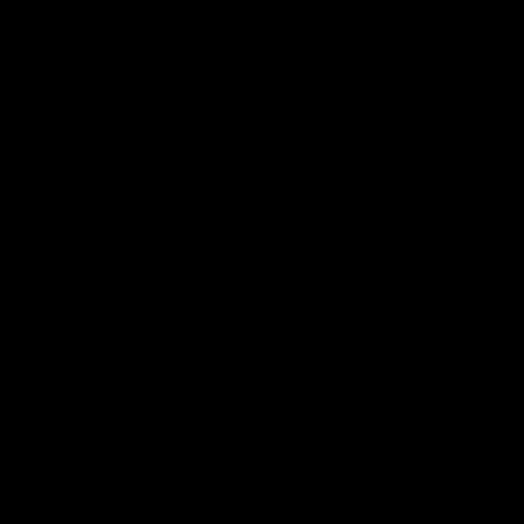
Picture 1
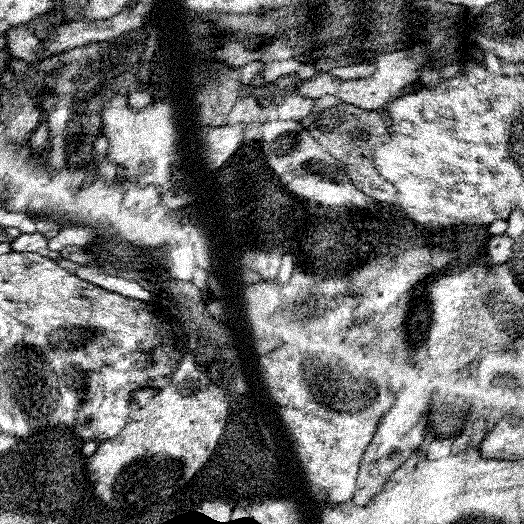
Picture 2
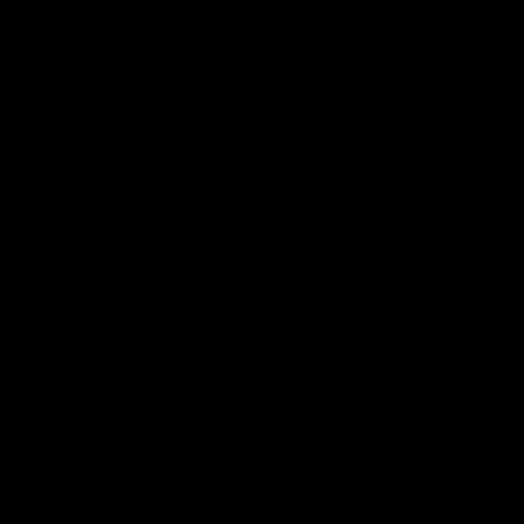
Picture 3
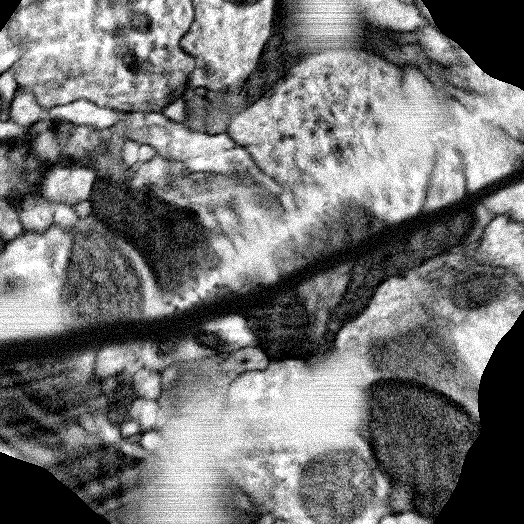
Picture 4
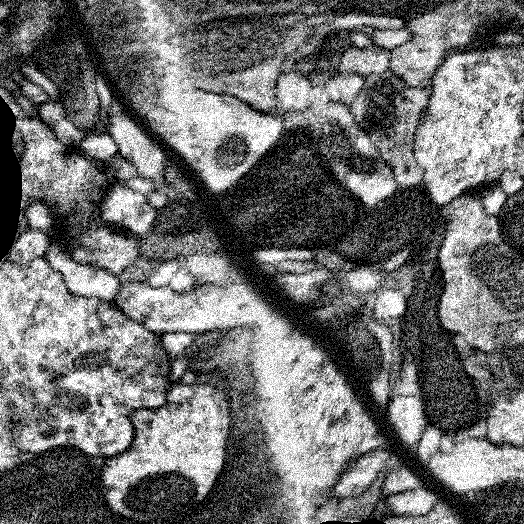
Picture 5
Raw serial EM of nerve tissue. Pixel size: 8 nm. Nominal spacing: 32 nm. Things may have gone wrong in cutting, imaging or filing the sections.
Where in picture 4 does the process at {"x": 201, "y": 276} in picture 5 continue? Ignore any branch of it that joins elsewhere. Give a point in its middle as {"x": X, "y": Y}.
{"x": 151, "y": 172}

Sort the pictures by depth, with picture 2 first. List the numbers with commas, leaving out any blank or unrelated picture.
2, 4, 5

